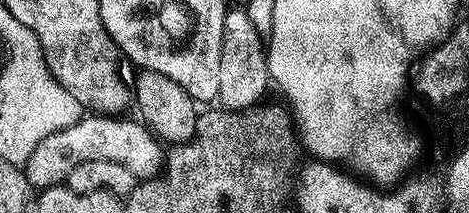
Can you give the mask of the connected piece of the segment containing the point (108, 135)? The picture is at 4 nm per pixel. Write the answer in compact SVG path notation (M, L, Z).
M83 115L77 123L61 131L53 131L46 139L41 139L25 163L25 176L32 190L42 191L59 187L66 182L69 171L86 161L105 159L109 163L121 163L129 167L136 179L146 179L159 172L164 154L154 133L143 123L135 121L115 121L111 115Z

